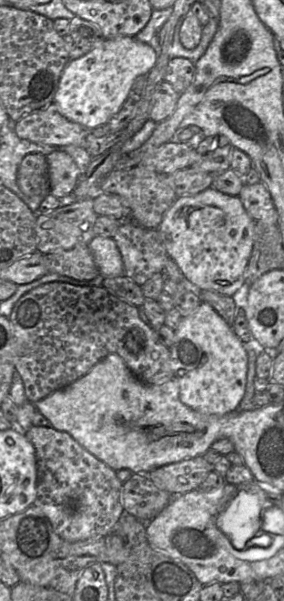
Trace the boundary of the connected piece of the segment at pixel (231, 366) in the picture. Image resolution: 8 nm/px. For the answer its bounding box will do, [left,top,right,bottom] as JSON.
[169,301,247,416]

